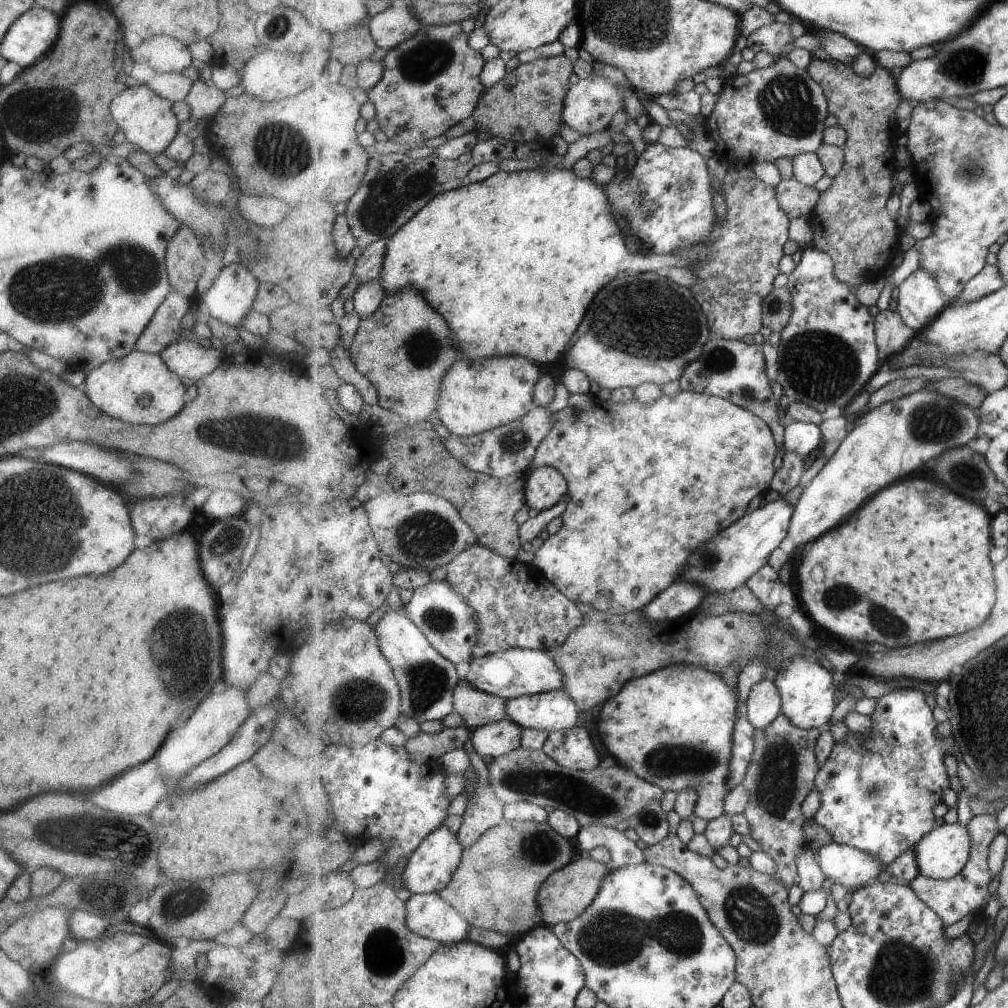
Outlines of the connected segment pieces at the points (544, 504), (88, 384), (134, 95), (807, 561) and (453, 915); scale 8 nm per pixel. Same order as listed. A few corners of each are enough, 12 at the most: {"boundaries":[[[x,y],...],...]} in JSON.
{"boundaries":[[[555,467],[530,468],[525,500],[546,511],[568,494]],[[134,348],[86,374],[101,412],[136,425],[174,417],[187,390]],[[143,83],[112,96],[125,140],[151,157],[176,135],[172,104]],[[907,478],[812,542],[807,614],[901,648],[997,602],[992,515]],[[412,893],[408,927],[443,944],[470,922],[439,893]]]}

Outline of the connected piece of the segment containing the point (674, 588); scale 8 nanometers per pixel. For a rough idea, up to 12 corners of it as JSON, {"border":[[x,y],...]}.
{"border":[[677,580],[643,612],[675,620],[699,608],[700,585]]}

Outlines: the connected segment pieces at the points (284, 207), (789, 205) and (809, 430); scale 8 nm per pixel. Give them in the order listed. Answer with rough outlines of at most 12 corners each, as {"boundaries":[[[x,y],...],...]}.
{"boundaries":[[[243,195],[236,202],[247,223],[279,224],[290,209],[275,197]],[[781,180],[779,202],[791,220],[818,206],[817,188]],[[787,423],[786,451],[809,456],[822,446],[820,425]]]}

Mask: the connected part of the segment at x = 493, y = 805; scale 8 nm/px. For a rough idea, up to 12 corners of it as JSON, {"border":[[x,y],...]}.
{"border":[[481,772],[480,802],[456,834],[464,850],[505,822],[506,803]]}

